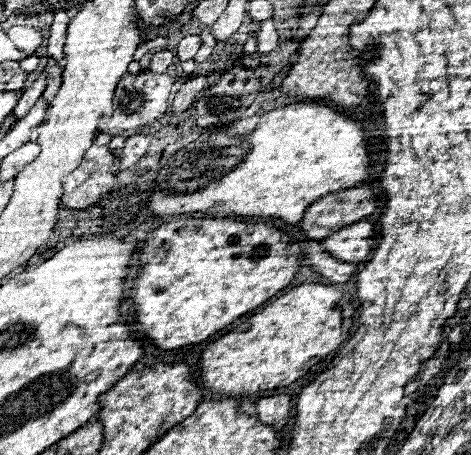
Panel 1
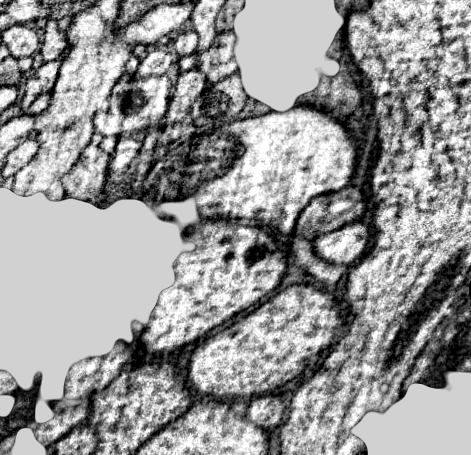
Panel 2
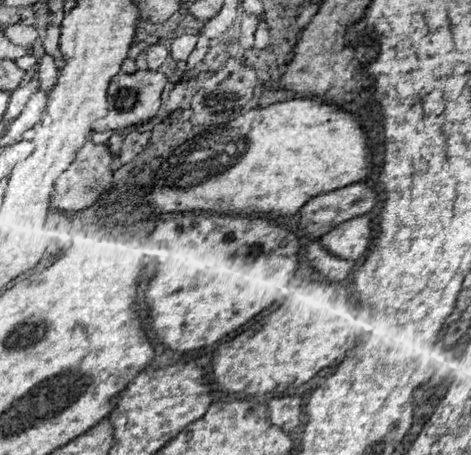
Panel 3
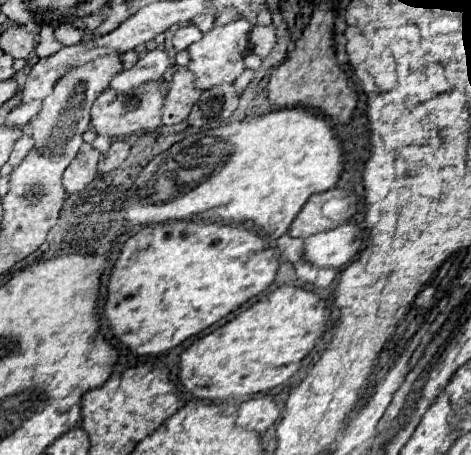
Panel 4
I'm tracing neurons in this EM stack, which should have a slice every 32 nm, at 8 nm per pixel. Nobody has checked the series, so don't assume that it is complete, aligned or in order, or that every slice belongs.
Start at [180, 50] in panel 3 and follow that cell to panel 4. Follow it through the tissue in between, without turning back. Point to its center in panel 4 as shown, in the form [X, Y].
[185, 35]

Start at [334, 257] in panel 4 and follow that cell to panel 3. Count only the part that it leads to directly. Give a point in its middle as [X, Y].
[349, 241]

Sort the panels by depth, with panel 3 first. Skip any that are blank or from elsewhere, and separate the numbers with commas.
3, 1, 2, 4

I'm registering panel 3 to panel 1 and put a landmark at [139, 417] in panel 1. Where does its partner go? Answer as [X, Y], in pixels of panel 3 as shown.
[146, 419]

